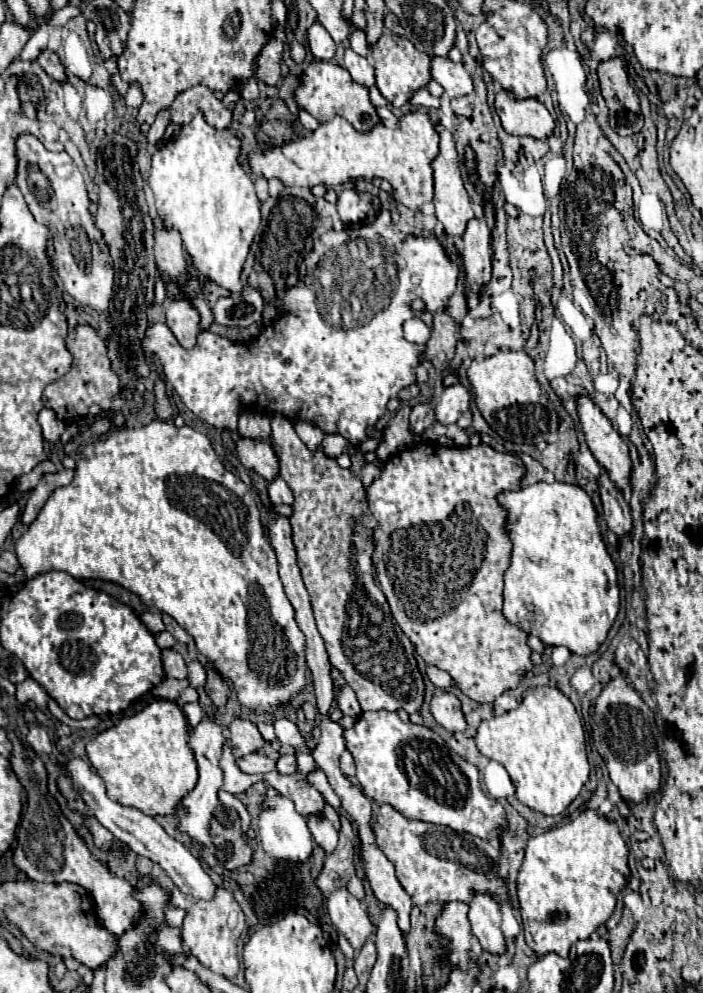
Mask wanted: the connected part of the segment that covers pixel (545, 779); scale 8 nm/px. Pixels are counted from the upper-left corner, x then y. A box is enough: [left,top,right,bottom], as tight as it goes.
[475,687,589,815]

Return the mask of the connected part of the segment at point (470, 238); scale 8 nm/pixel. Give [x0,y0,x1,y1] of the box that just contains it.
[463,217,491,291]

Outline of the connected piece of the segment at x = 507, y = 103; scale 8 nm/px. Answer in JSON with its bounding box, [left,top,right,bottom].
[495,91,555,139]

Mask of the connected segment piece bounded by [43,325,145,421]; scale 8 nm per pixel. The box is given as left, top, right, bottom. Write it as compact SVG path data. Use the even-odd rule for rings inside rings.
M89 325L75 327L67 337L67 347L73 355L71 369L57 381L49 383L43 391L43 405L53 409L61 421L71 421L75 417L85 417L89 413L91 405L101 405L103 409L125 409L129 413L137 413L145 399L139 389L133 389L133 397L127 399L121 395L121 379L111 369L109 357L107 357L107 345L105 341L95 333Z

